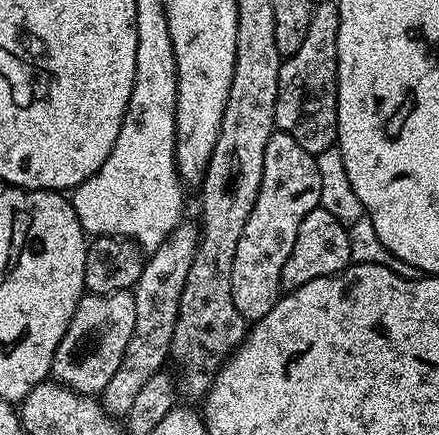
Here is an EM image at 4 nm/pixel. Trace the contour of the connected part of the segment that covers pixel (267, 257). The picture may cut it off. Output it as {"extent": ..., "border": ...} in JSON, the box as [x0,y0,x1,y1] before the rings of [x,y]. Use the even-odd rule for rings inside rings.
{"extent":[232,130,321,321],"border":[[[278,130],[273,131],[270,141],[266,141],[266,161],[262,169],[262,185],[258,189],[258,201],[254,201],[254,209],[250,209],[250,221],[246,221],[246,229],[242,229],[242,237],[238,237],[238,253],[234,253],[232,274],[234,305],[238,305],[238,313],[242,313],[245,321],[266,317],[266,313],[270,313],[270,309],[274,309],[274,305],[280,299],[282,265],[286,265],[290,249],[294,249],[298,225],[306,221],[306,213],[320,206],[321,184],[316,156],[306,153],[306,149],[302,149],[302,145],[294,141],[294,137]]]}

